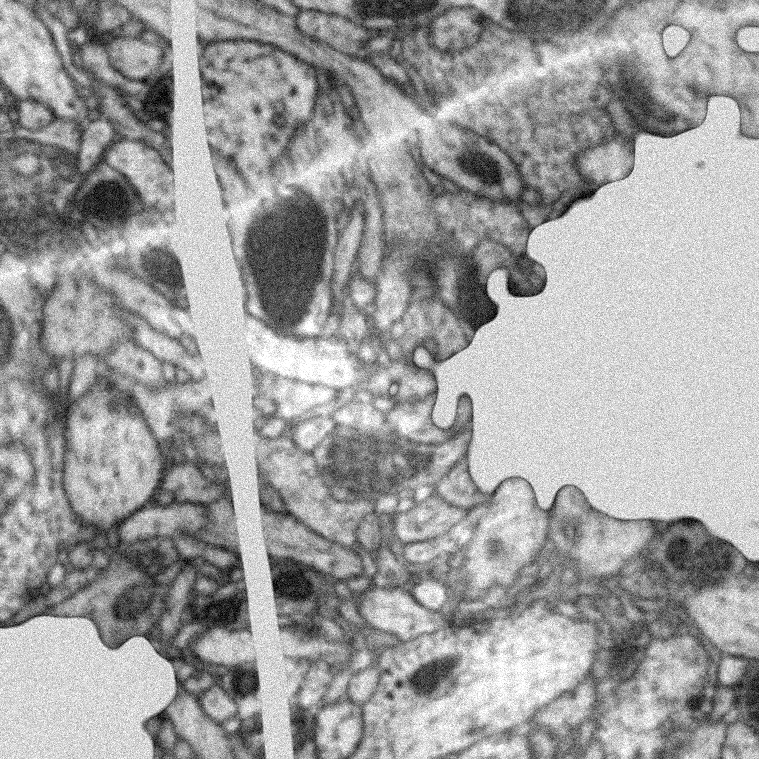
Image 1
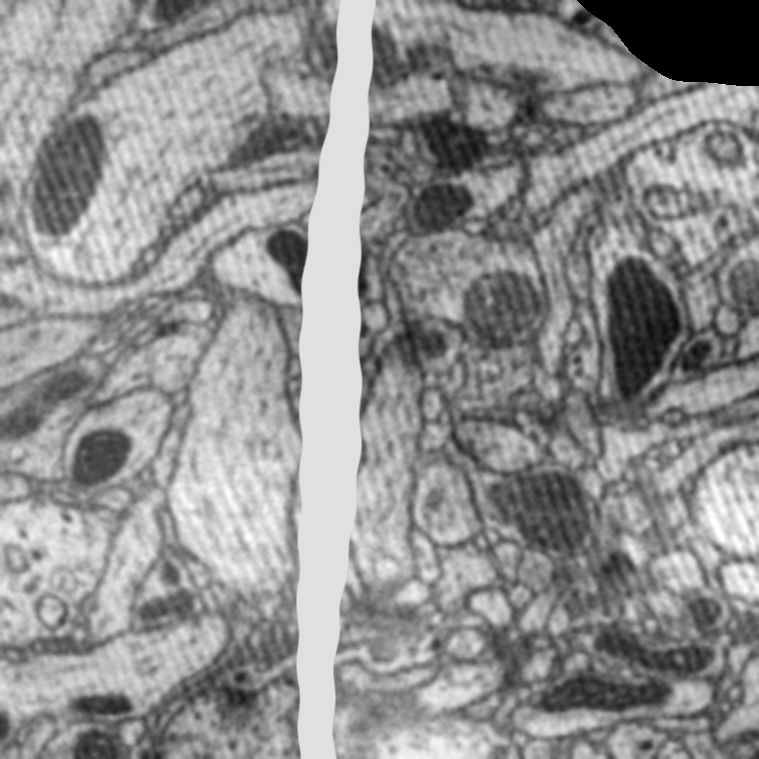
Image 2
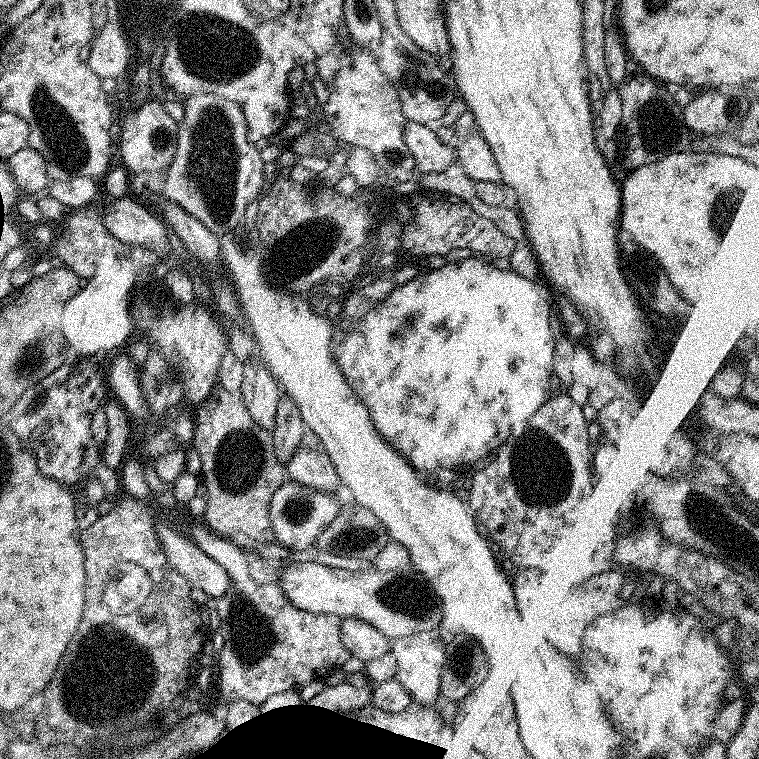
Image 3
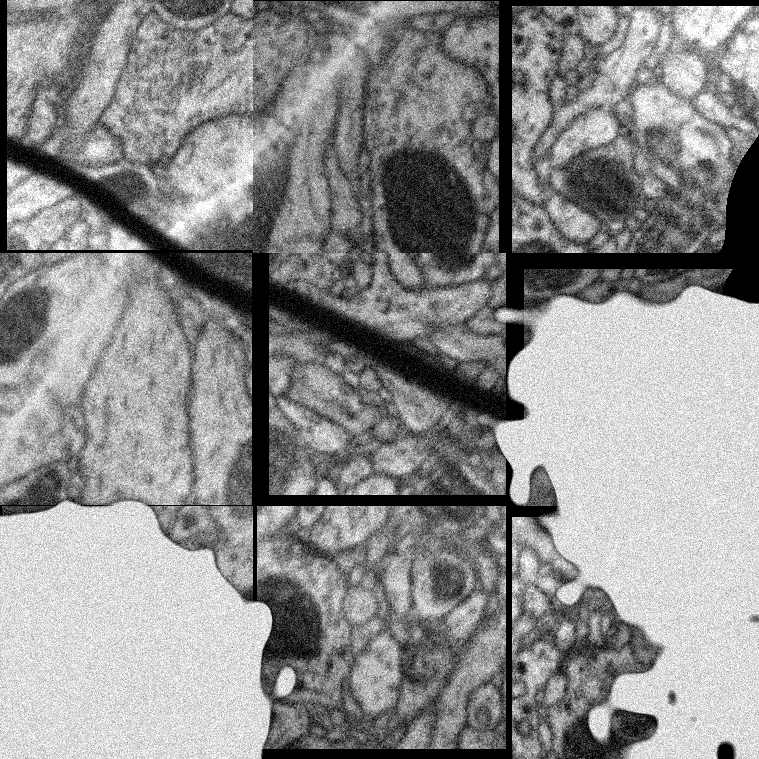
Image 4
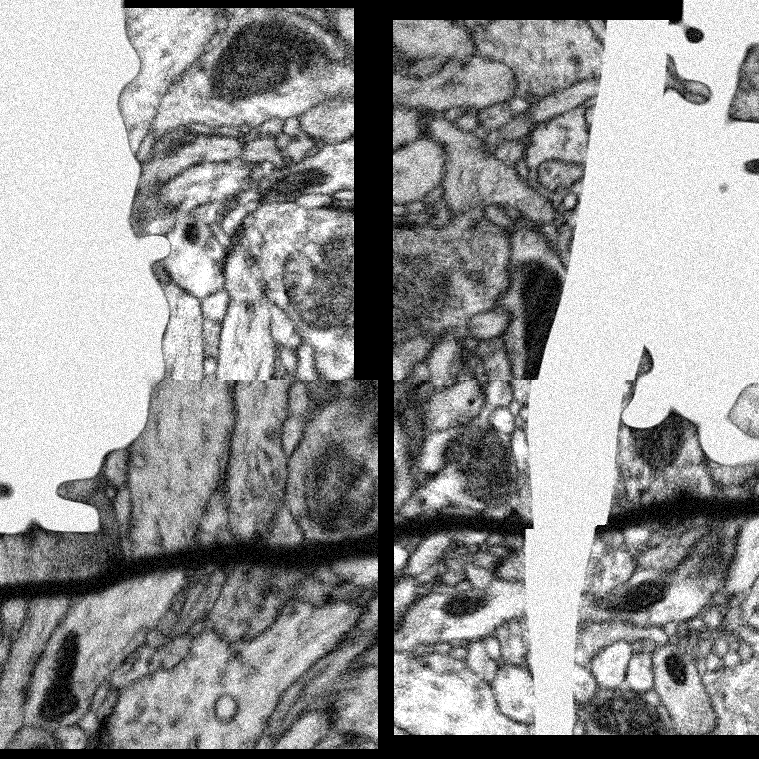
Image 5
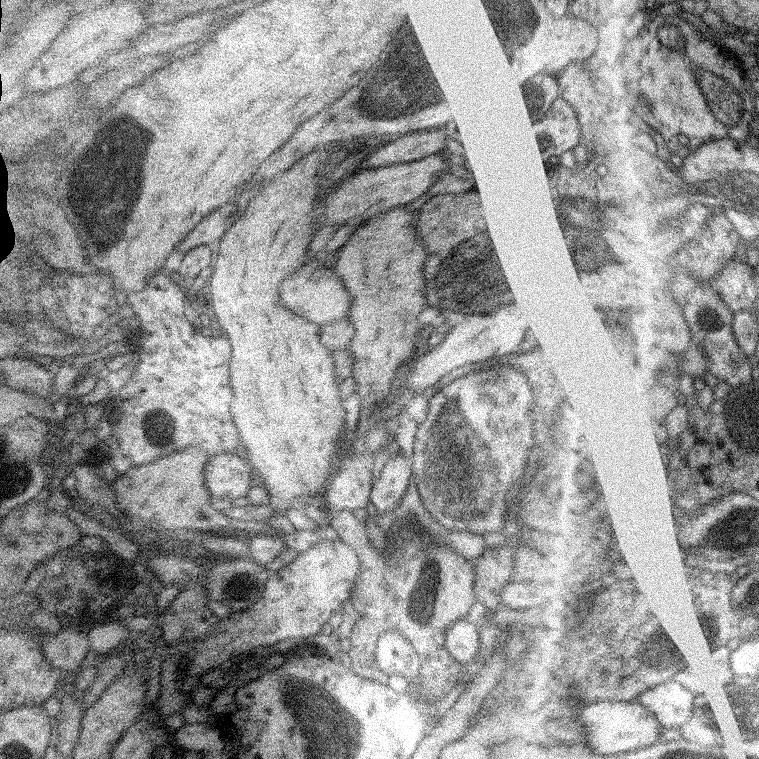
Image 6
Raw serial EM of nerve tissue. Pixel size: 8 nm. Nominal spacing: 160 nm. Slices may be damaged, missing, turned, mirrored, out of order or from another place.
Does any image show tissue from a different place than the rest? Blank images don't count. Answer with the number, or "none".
3

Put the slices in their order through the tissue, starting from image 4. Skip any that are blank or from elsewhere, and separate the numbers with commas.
4, 1, 2, 5, 6

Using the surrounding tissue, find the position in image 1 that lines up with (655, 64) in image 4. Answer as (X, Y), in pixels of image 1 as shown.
(71, 97)

